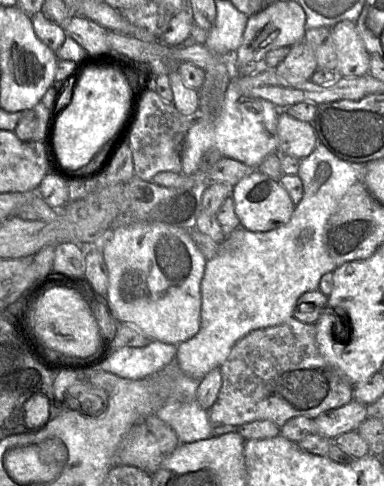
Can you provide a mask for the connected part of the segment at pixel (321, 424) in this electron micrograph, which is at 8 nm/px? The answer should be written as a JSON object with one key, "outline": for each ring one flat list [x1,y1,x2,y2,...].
{"outline":[[355,399,351,402,314,418,317,434,336,439,339,435,356,431,358,426,367,419,367,405]]}

